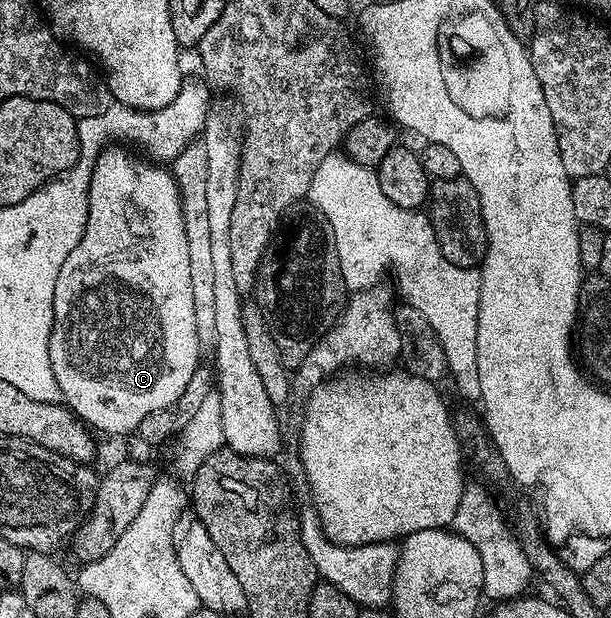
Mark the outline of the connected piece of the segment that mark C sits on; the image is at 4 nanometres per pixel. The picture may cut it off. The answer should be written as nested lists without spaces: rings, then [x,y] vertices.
[[[111,144],[100,149],[91,169],[91,182],[87,185],[87,223],[77,248],[65,256],[65,264],[61,264],[61,272],[57,272],[57,284],[53,288],[53,332],[49,336],[49,364],[53,364],[53,376],[59,385],[62,401],[92,431],[100,430],[103,434],[138,431],[145,416],[161,412],[161,408],[169,408],[179,399],[193,378],[193,372],[201,366],[197,320],[193,317],[193,284],[189,277],[185,220],[181,220],[181,200],[175,178],[166,165],[156,164],[146,157],[138,158],[119,146],[122,145]]]

